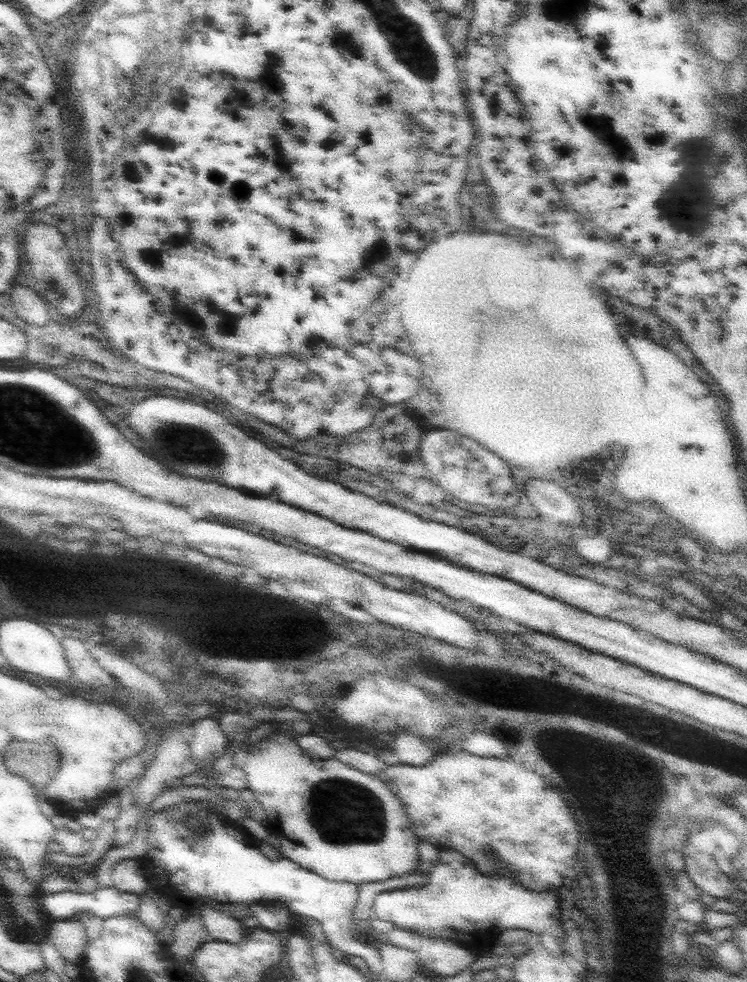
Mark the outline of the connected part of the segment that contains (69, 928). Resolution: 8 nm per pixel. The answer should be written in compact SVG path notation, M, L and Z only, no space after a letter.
M63 920L63 922L51 922L49 938L47 938L55 950L65 958L65 962L71 962L73 966L81 966L85 960L87 950L87 936L85 936L85 922L77 920Z

